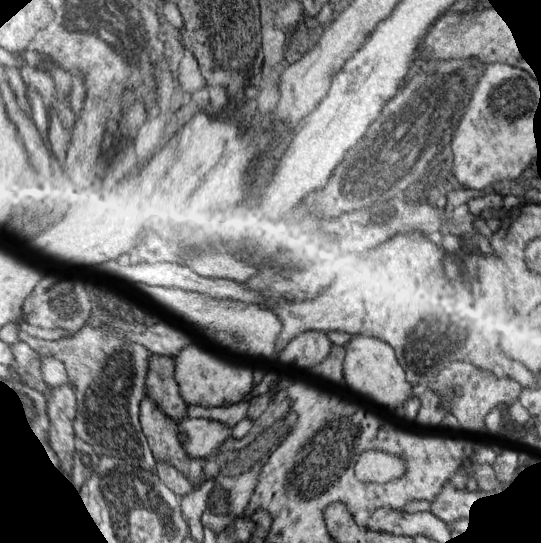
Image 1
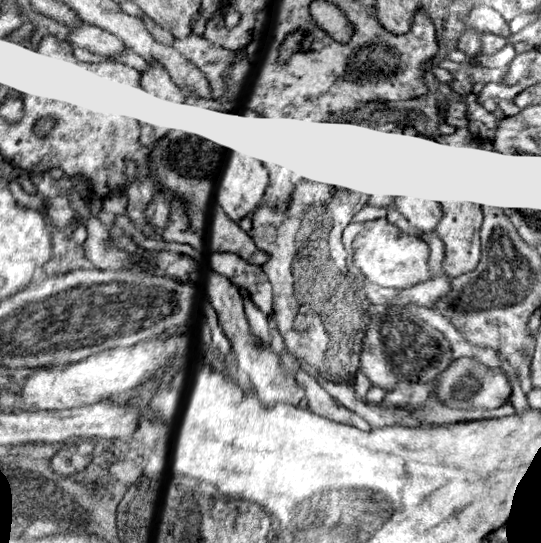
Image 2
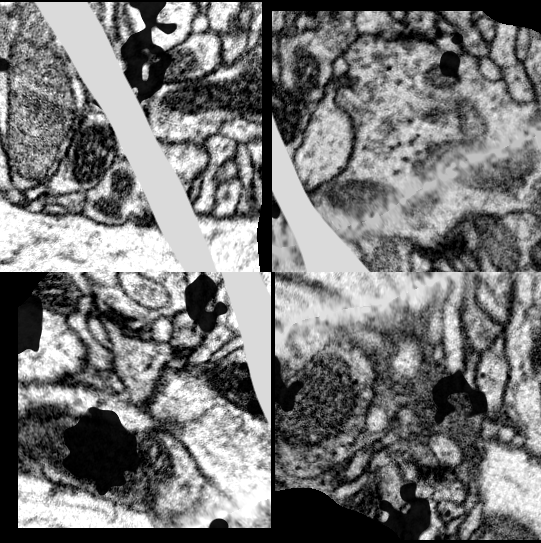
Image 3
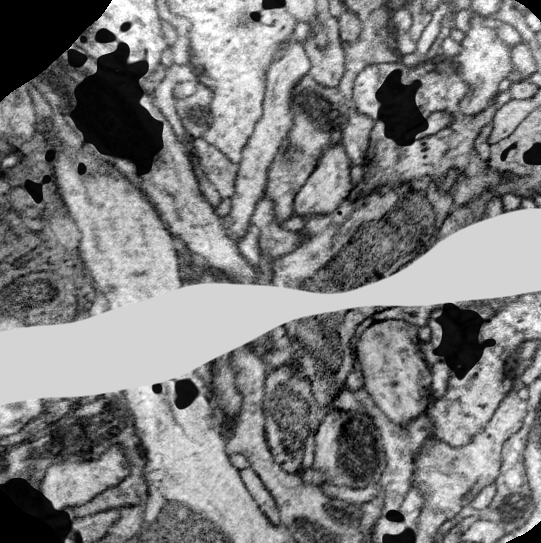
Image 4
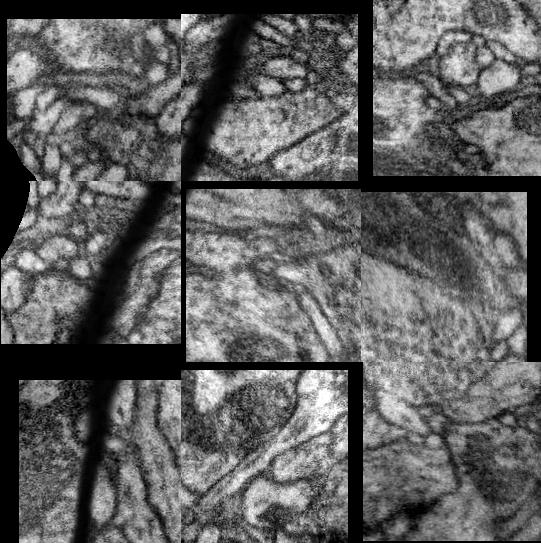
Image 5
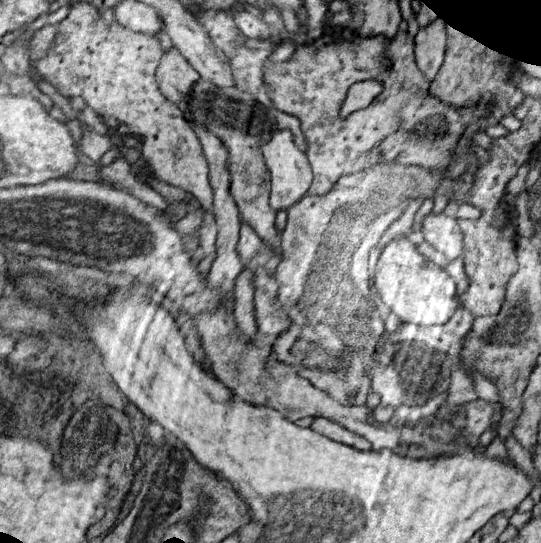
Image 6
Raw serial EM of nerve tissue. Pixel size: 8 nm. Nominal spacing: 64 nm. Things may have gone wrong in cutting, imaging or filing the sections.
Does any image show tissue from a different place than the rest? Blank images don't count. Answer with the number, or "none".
5

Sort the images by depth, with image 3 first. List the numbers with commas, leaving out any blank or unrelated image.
3, 1, 2, 6, 4

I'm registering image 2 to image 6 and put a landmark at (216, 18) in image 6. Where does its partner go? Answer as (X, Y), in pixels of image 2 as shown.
(193, 43)

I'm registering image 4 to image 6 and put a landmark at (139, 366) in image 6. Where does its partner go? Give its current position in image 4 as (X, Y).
(119, 264)

